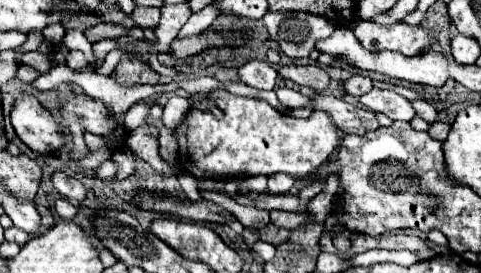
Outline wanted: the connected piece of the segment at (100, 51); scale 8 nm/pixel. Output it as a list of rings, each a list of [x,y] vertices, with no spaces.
[[[103,39],[103,41],[99,41],[99,43],[95,43],[93,45],[93,53],[95,53],[95,59],[103,59],[113,47],[117,47],[115,45],[117,43],[117,39]]]

